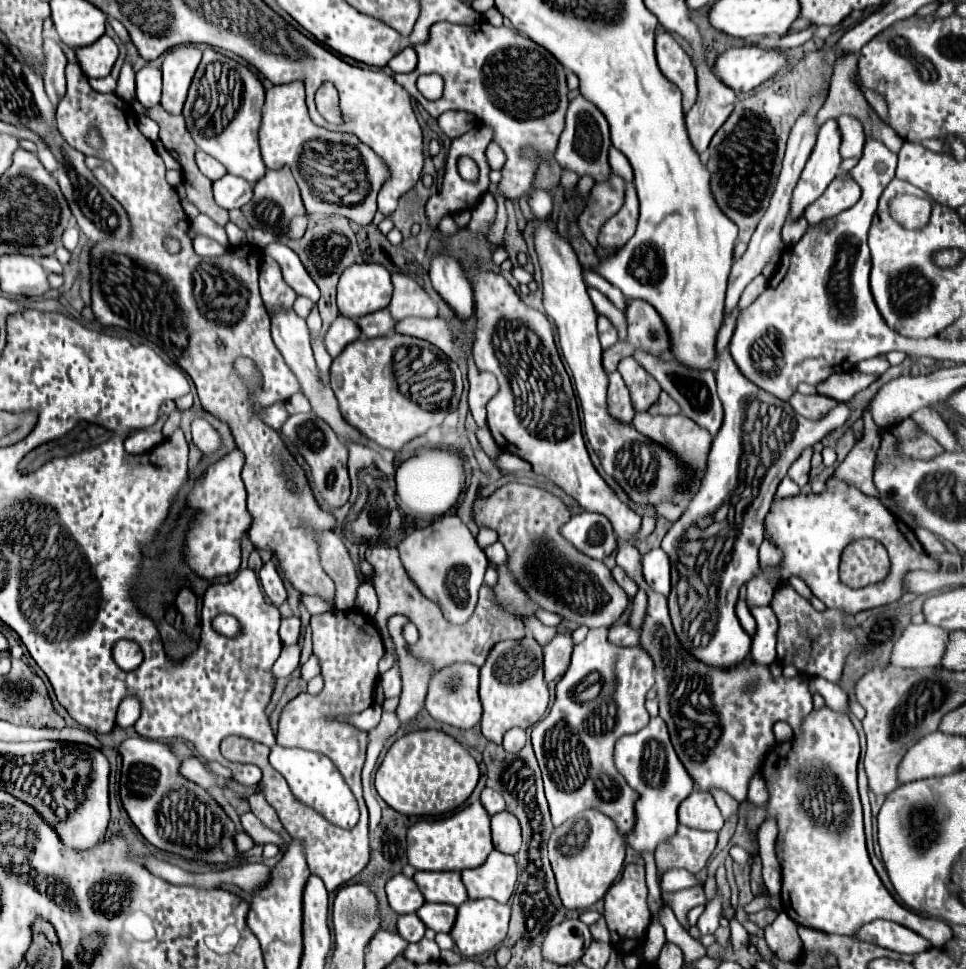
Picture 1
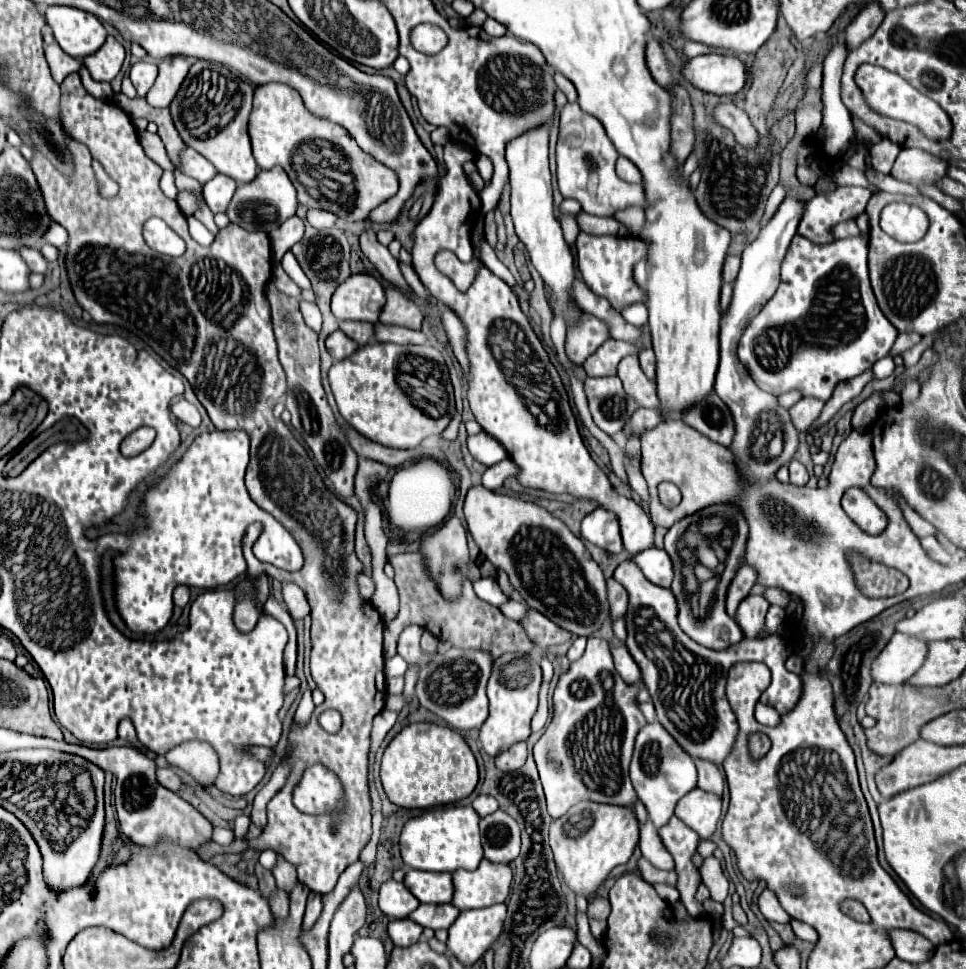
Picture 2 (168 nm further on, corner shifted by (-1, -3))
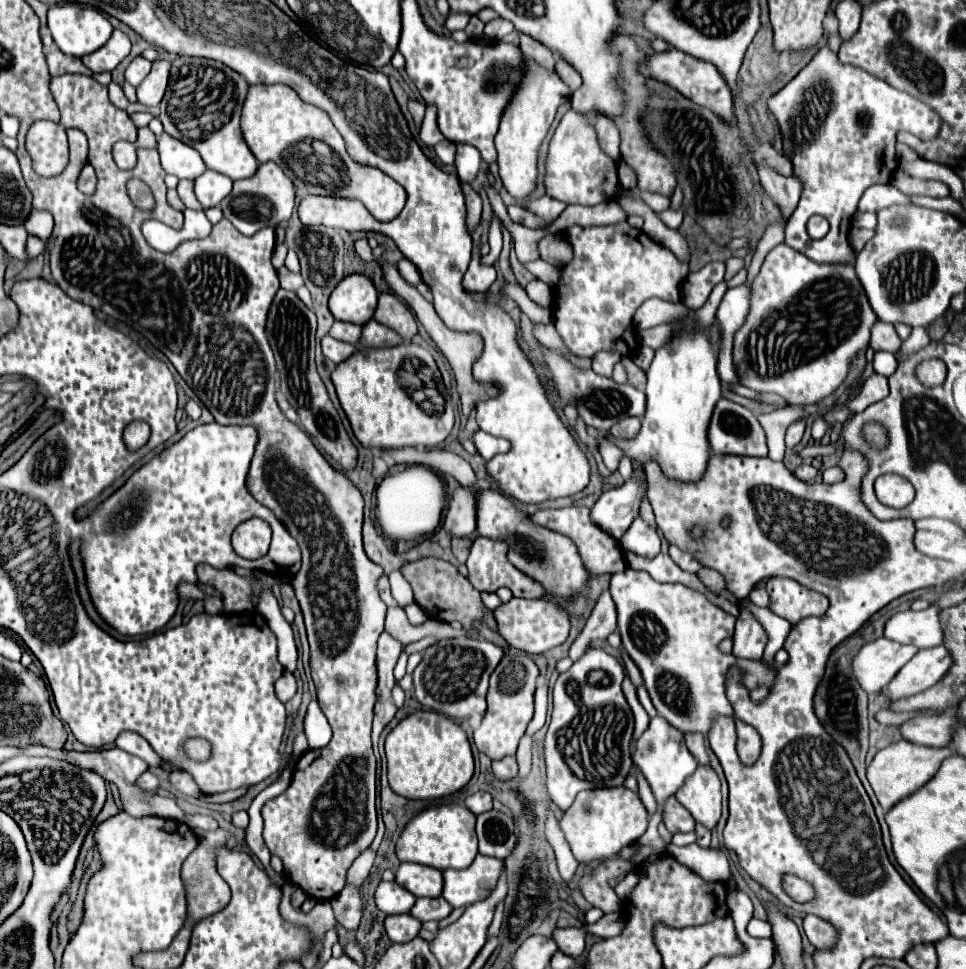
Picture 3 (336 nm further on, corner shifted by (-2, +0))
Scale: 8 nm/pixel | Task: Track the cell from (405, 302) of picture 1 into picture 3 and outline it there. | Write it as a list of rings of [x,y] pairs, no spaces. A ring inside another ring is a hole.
[[[380,293],[378,297],[378,309],[374,319],[394,331],[398,331],[406,341],[410,341],[416,335],[416,317],[410,311],[410,307],[398,299],[394,293]]]

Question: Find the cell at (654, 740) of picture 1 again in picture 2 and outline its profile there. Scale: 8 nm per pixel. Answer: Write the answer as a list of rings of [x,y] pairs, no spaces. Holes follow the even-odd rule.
[[[655,720],[651,724],[645,724],[637,734],[631,760],[631,782],[639,800],[647,806],[651,822],[661,828],[673,816],[679,798],[683,798],[697,786],[697,768],[693,764],[693,758]]]

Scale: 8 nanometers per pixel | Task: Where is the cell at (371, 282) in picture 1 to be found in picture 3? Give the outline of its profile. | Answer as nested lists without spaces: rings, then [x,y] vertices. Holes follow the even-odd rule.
[[[366,275],[344,277],[330,295],[330,311],[338,321],[364,325],[374,317],[378,291]]]

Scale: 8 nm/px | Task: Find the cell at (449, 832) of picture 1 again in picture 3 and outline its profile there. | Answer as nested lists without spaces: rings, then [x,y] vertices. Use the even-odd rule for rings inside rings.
[[[448,803],[448,805],[436,805],[424,809],[400,833],[400,839],[396,841],[396,855],[400,861],[430,865],[440,871],[448,867],[466,869],[468,863],[472,863],[474,857],[478,855],[478,839],[476,839],[474,823],[476,823],[476,815],[468,811],[466,805]]]

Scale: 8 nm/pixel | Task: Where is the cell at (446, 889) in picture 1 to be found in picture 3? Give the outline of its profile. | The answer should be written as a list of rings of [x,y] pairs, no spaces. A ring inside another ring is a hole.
[[[400,863],[396,883],[406,887],[416,897],[440,897],[444,887],[442,871],[416,863]]]

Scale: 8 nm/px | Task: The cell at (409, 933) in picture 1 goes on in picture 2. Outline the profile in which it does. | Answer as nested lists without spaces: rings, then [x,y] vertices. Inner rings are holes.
[[[403,918],[403,920],[391,920],[387,932],[395,946],[411,946],[421,938],[423,928],[417,922]]]

